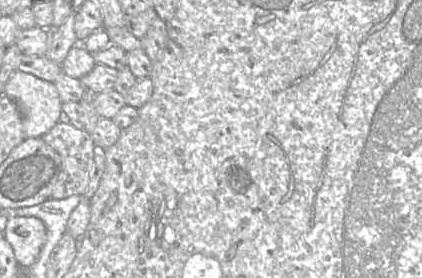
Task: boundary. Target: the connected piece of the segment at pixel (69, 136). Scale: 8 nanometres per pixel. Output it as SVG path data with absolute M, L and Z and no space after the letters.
M66 120L58 122L43 137L45 143L54 149L61 159L59 179L52 192L52 199L61 200L70 196L83 196L94 166L94 141L89 133L75 128Z

